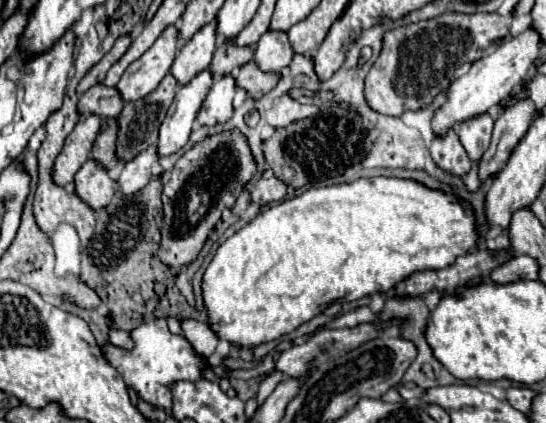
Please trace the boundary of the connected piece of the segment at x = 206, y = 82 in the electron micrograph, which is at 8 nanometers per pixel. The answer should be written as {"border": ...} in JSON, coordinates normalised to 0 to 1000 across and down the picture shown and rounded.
{"border":[[[377,161],[363,170],[344,199],[330,203],[322,232],[293,298],[289,317],[289,359],[293,369],[308,369],[326,359],[352,312],[352,293],[363,274],[363,260],[388,203],[388,170]]]}

